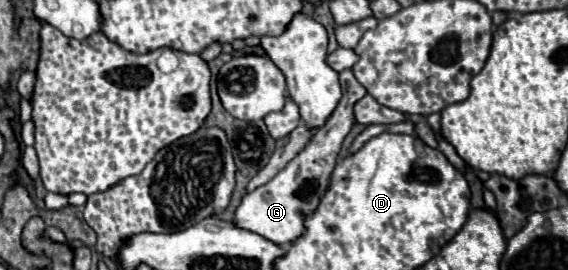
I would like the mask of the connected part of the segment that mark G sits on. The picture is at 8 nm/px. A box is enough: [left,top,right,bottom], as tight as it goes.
[234,69,366,245]

